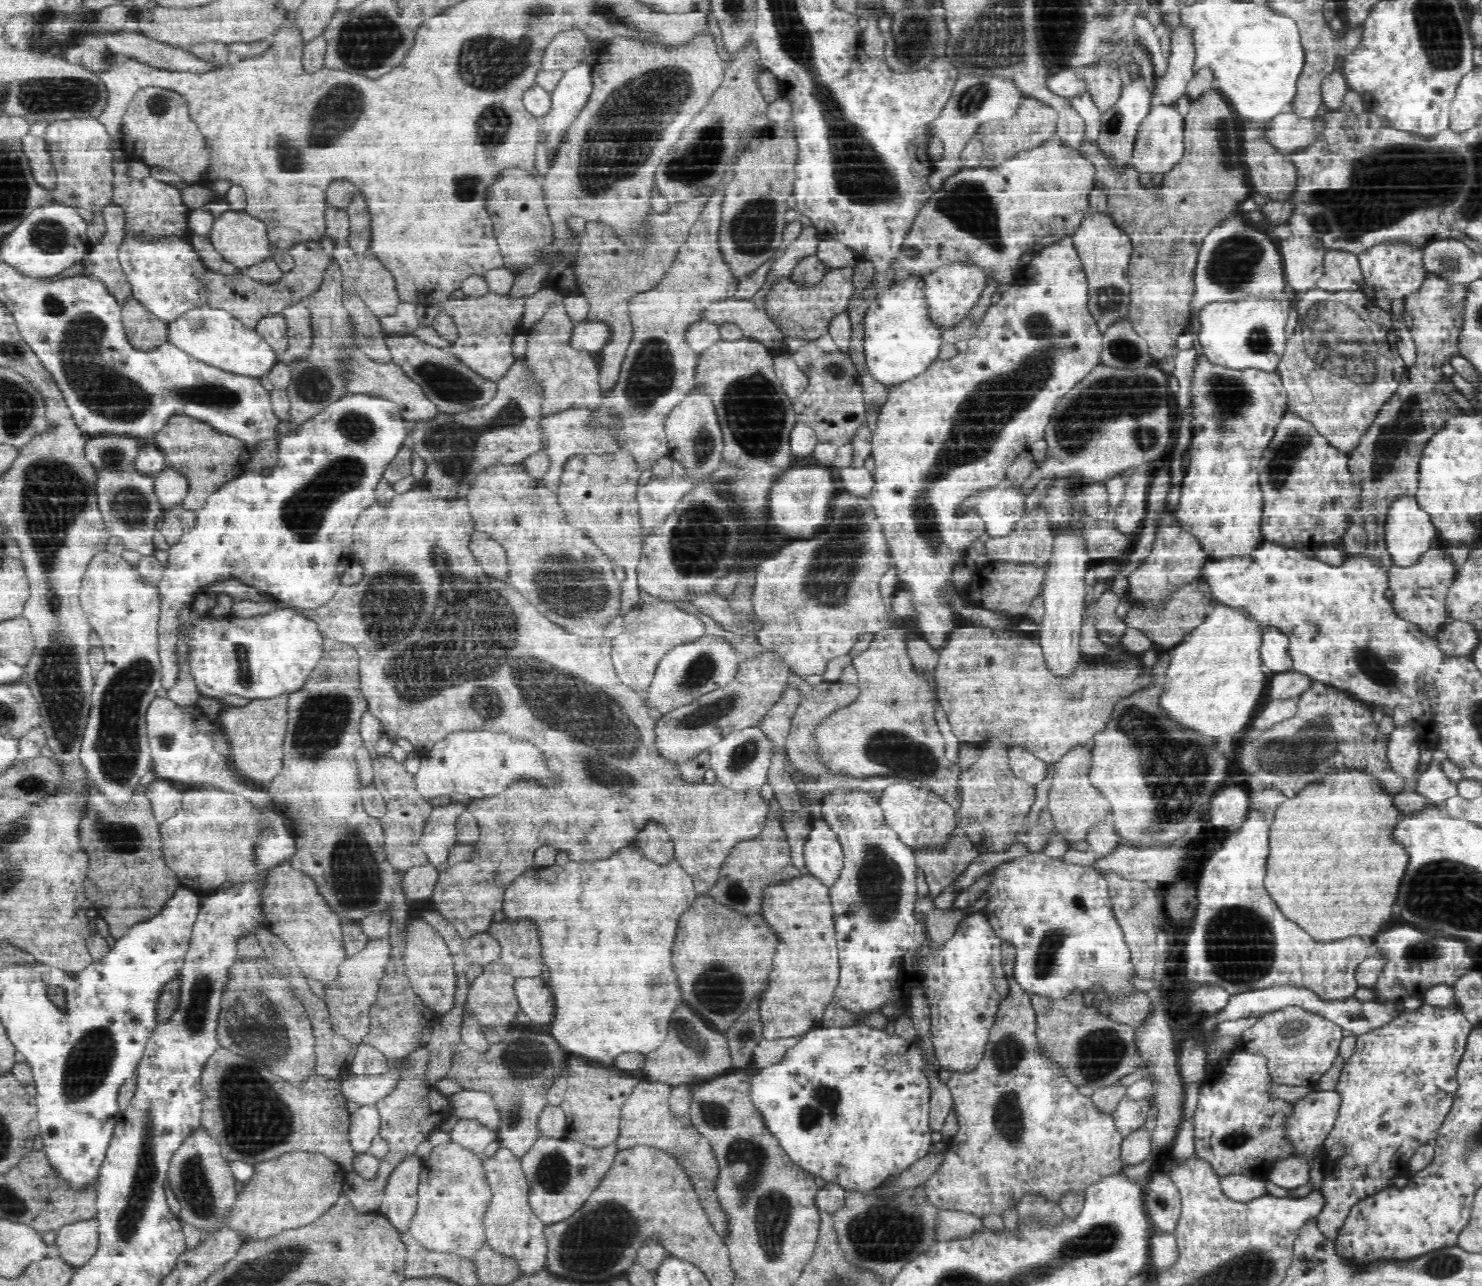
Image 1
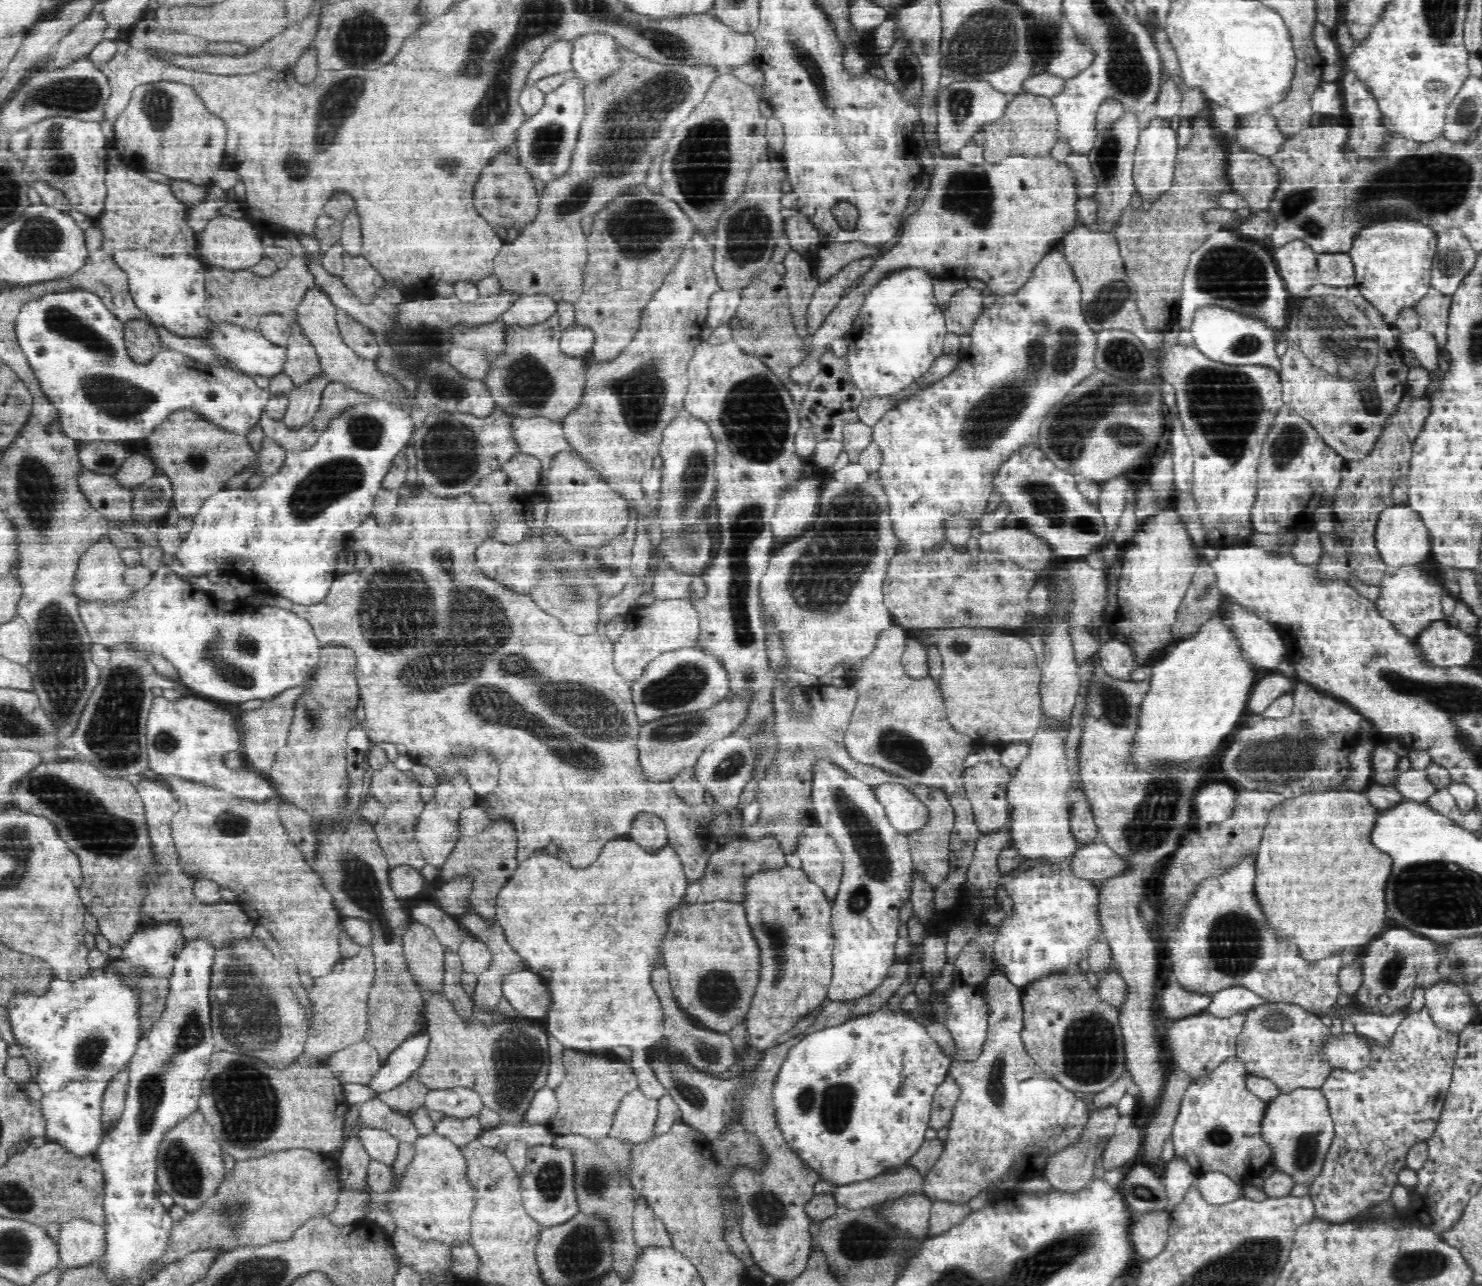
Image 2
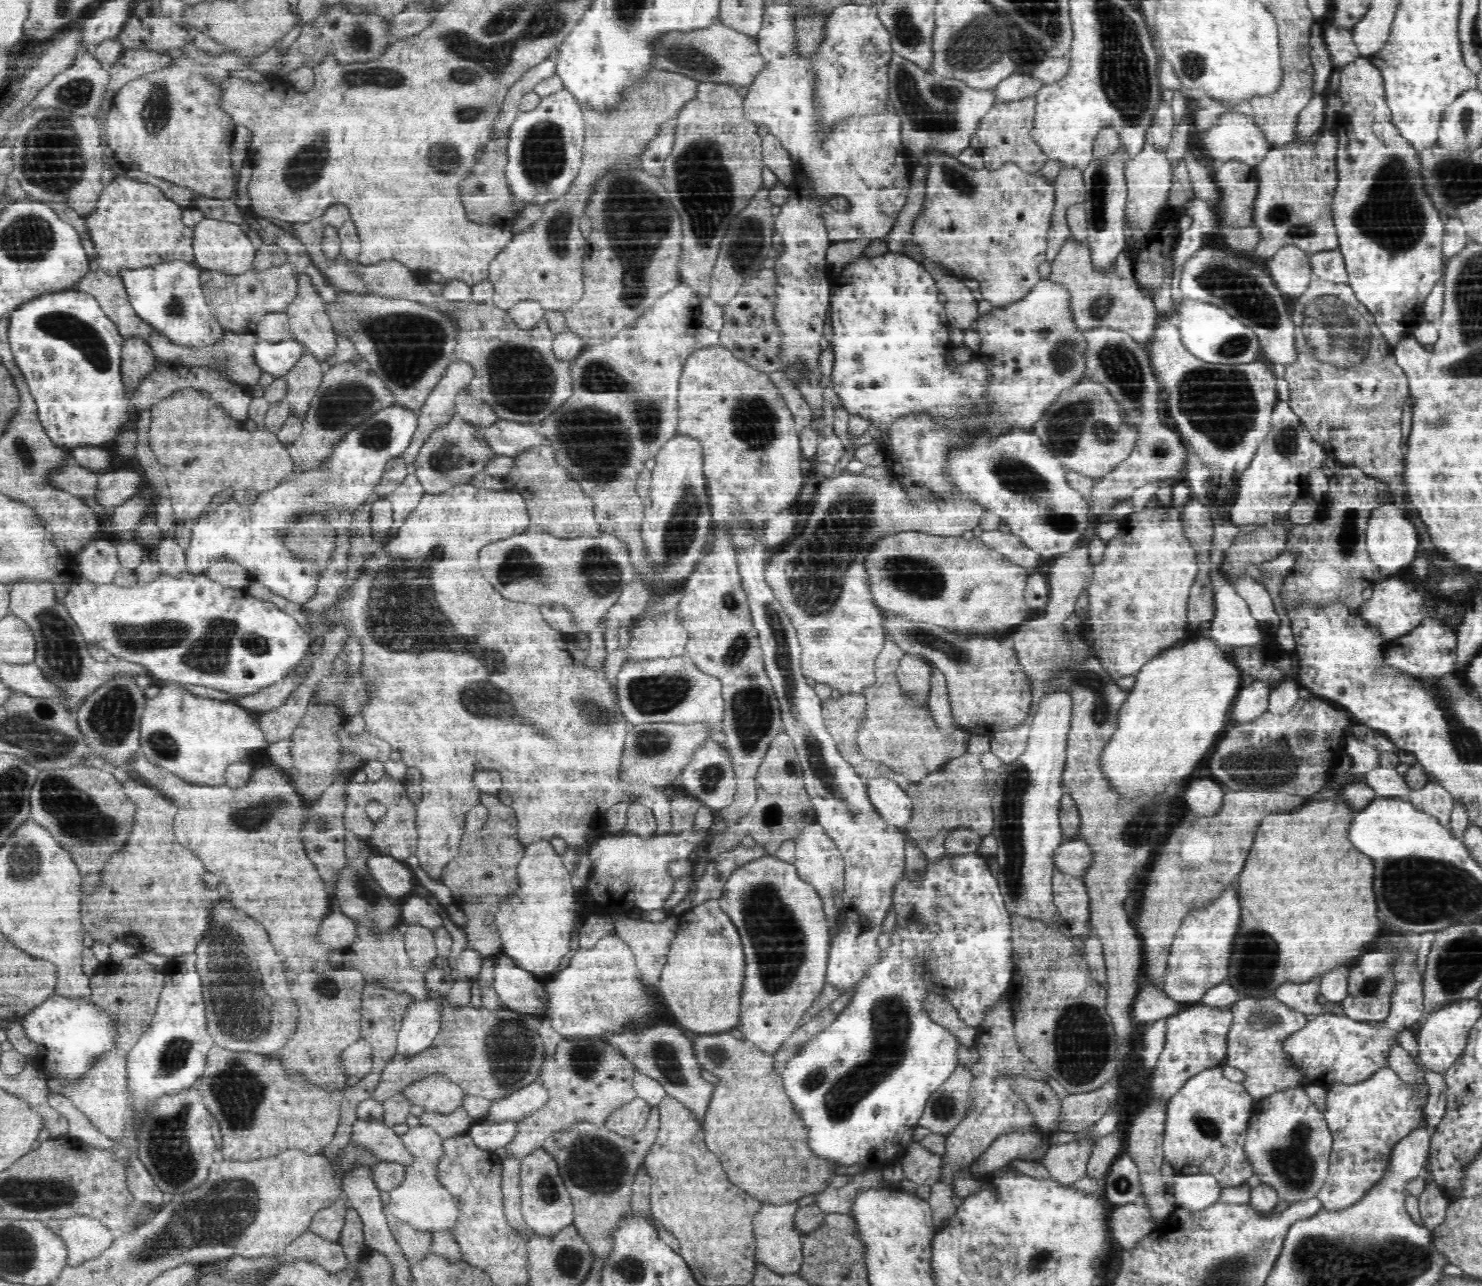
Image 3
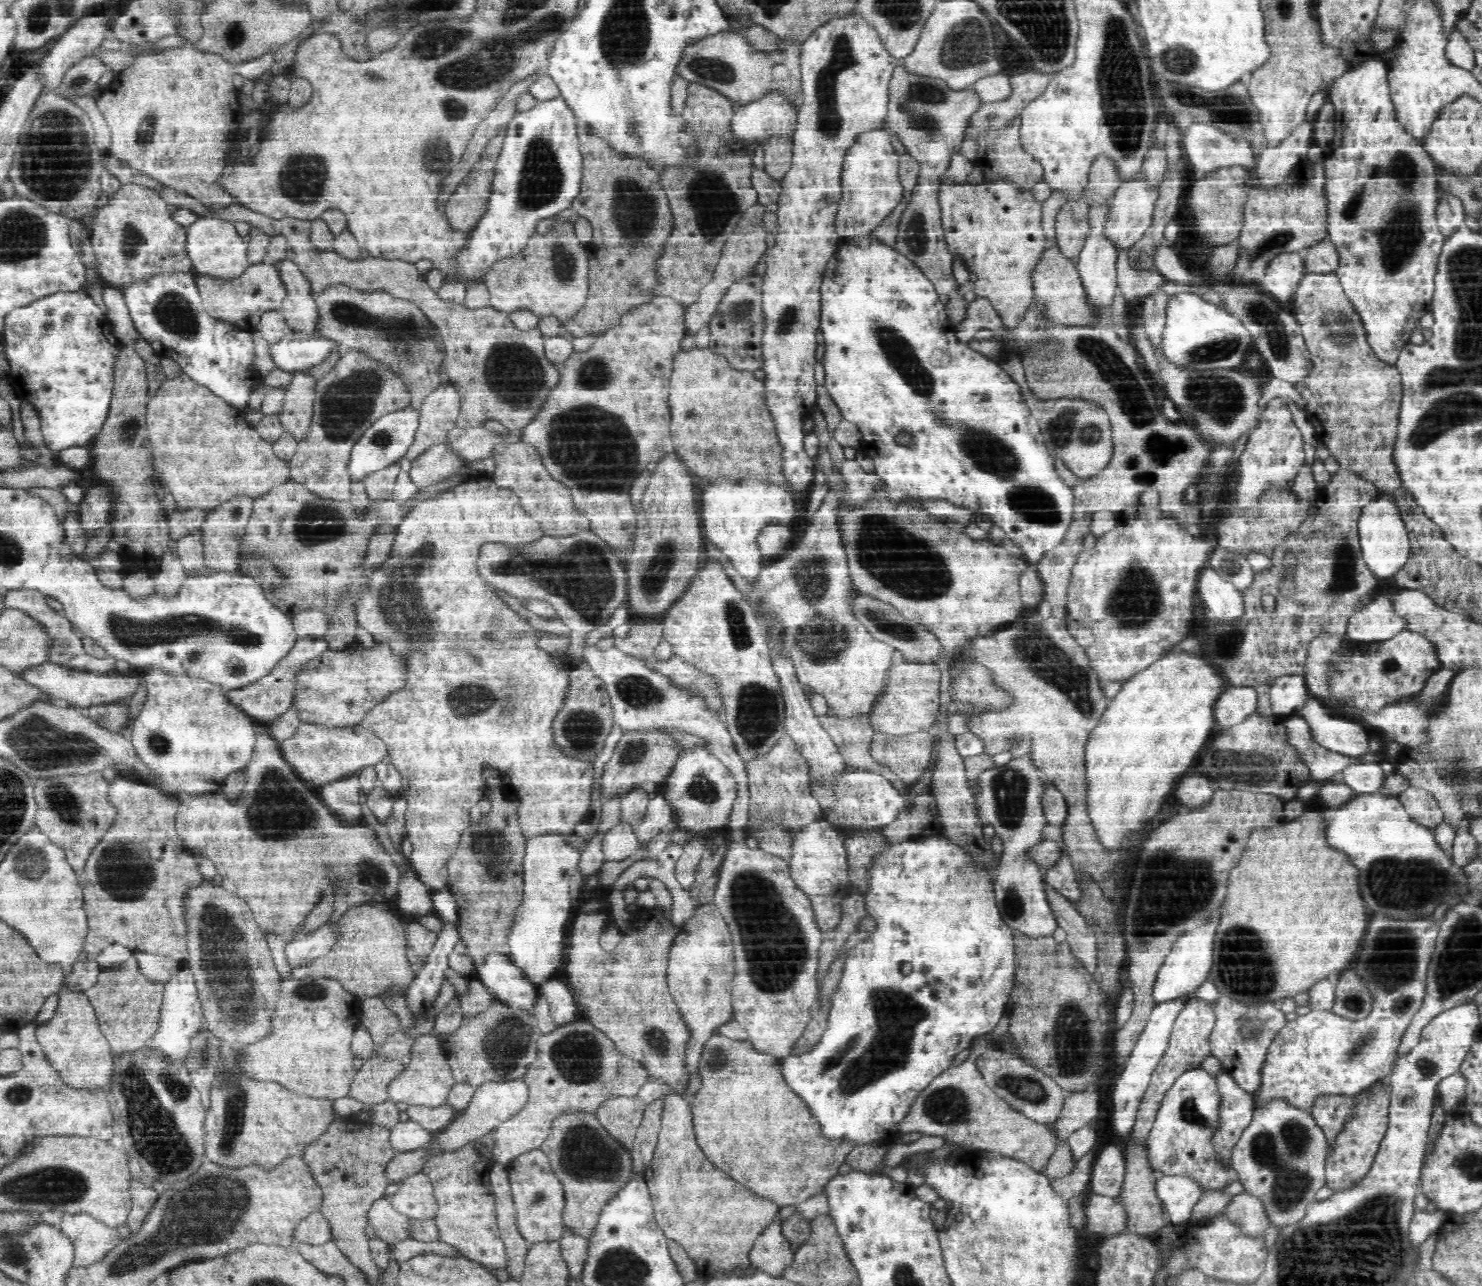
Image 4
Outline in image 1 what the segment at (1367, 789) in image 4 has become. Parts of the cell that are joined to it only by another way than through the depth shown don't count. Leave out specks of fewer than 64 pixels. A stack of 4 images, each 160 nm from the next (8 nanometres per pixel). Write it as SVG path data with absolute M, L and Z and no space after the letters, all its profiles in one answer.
M1433 758L1429 769L1421 774L1415 789L1420 794L1425 794L1432 802L1442 806L1445 800L1459 794L1459 783L1452 780L1443 769L1440 760Z

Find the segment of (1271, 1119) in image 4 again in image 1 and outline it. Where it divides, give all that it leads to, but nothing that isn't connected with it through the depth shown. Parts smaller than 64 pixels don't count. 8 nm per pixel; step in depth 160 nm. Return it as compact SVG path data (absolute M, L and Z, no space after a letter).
M1340 1089L1332 1091L1317 1091L1312 1090L1309 1097L1303 1101L1294 1102L1294 1114L1290 1116L1290 1120L1286 1122L1286 1134L1288 1140L1294 1144L1295 1154L1308 1156L1312 1158L1318 1150L1318 1146L1323 1146L1329 1132L1332 1130L1337 1116L1339 1115L1341 1103Z

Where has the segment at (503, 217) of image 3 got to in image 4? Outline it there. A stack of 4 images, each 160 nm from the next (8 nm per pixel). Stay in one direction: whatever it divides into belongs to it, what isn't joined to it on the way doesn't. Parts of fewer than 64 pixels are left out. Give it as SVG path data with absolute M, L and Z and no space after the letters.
M498 135L492 138L485 148L484 154L480 160L472 167L468 176L458 184L454 193L449 196L445 204L445 212L448 212L449 221L453 227L461 230L471 230L482 220L482 217L488 212L490 197L494 193L495 164L500 156L505 135Z

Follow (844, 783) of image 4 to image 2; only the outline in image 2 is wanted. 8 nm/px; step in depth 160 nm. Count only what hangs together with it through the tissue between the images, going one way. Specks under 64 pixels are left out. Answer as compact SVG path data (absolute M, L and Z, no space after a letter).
M886 783L877 786L873 791L884 806L891 825L900 834L910 836L928 824L928 806L908 787Z

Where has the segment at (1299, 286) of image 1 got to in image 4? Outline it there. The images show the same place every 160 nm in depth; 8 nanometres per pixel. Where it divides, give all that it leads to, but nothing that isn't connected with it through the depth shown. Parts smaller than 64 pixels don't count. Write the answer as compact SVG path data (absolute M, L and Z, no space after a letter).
M1284 252L1269 262L1260 284L1276 300L1289 305L1306 275L1303 252Z

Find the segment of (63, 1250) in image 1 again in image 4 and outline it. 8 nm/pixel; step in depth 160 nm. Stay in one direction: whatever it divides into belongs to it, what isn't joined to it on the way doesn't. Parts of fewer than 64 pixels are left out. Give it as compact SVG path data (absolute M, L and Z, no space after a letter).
M88 1213L64 1215L60 1231L71 1240L74 1247L72 1264L77 1267L98 1262L120 1241L118 1228L110 1228Z

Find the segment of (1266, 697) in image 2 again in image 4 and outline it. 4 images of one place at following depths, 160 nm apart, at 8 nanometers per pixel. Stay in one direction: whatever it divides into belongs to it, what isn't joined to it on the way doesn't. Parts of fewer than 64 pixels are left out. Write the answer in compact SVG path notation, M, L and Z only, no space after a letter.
M1229 686L1217 700L1217 723L1226 728L1244 722L1257 712L1258 699L1255 687Z

